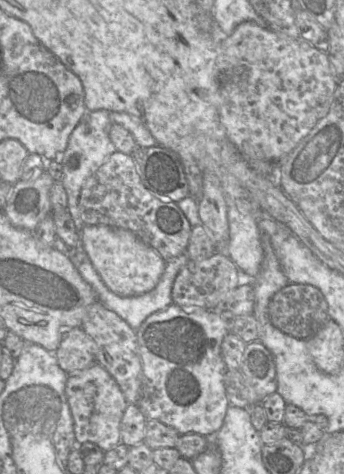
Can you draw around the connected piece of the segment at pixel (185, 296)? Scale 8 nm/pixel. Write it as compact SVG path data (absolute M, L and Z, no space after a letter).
M225 252L203 260L189 260L179 271L172 287L173 304L212 310L239 286L239 269Z

